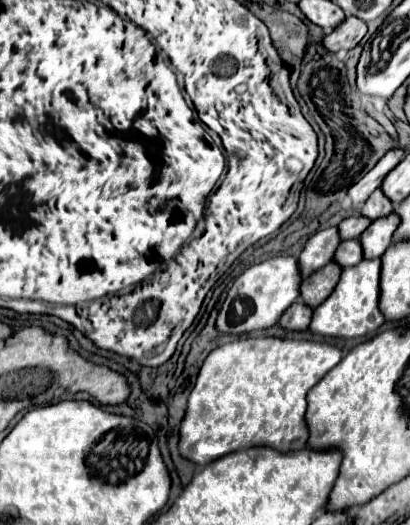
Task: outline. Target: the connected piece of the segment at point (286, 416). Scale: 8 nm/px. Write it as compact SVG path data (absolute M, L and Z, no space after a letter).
M239 337L213 349L197 377L197 383L189 395L187 415L181 423L181 455L197 465L207 465L231 451L269 445L279 451L293 451L307 445L309 427L305 423L307 393L341 361L341 349L331 343L317 343L305 339L281 339L281 337Z

